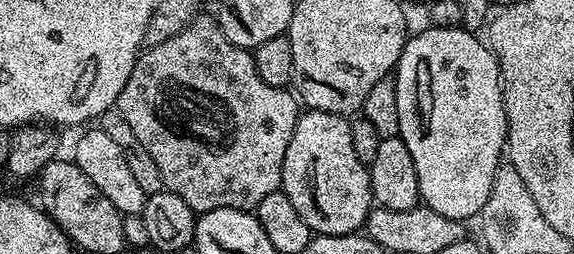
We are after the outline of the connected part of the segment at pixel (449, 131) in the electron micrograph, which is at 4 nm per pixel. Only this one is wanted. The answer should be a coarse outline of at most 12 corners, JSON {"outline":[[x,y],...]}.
{"outline":[[463,27],[394,69],[421,201],[468,222],[508,143],[500,63]]}

